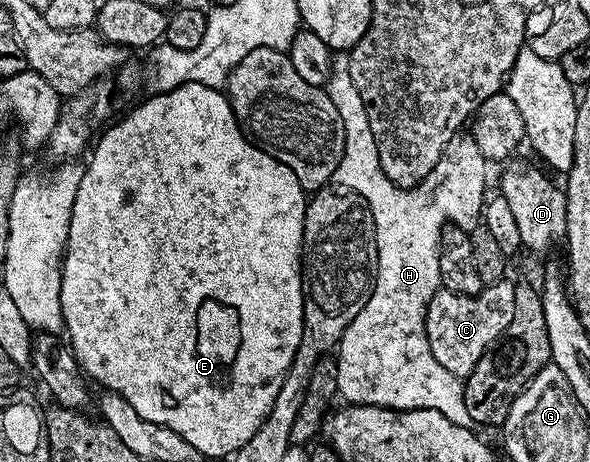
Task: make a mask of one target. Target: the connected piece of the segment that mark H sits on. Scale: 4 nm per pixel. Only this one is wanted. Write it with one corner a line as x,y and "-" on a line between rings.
333,54
332,72
326,90
330,101
334,101
334,109
338,109
338,117
344,126
342,157
334,169
332,179
340,182
337,184
341,188
354,191
364,198
368,204
368,214
372,216
372,225
376,228
374,282
368,300
340,338
340,355
335,356
338,365
339,398
344,398
343,402
348,405
361,403
371,407
389,407
395,411
434,409
442,413
442,417
454,421
454,425
472,427
472,418
464,400
464,384
457,375
442,369
442,365
434,361
434,353
430,353
430,341
424,332
424,318
429,301
441,290
438,269
440,230
447,223
465,229
481,226
486,198
484,182
488,179
487,173
484,172
486,161
482,153
478,153
478,145
474,145
471,134
460,133
444,146
444,154
440,156
438,165
418,184
417,191
400,187
394,181
390,181
390,177
386,177
380,164
378,149
374,145
374,133
370,133
366,117
366,105
362,105
362,97
358,94
358,89
354,89
354,81
350,78
347,54

